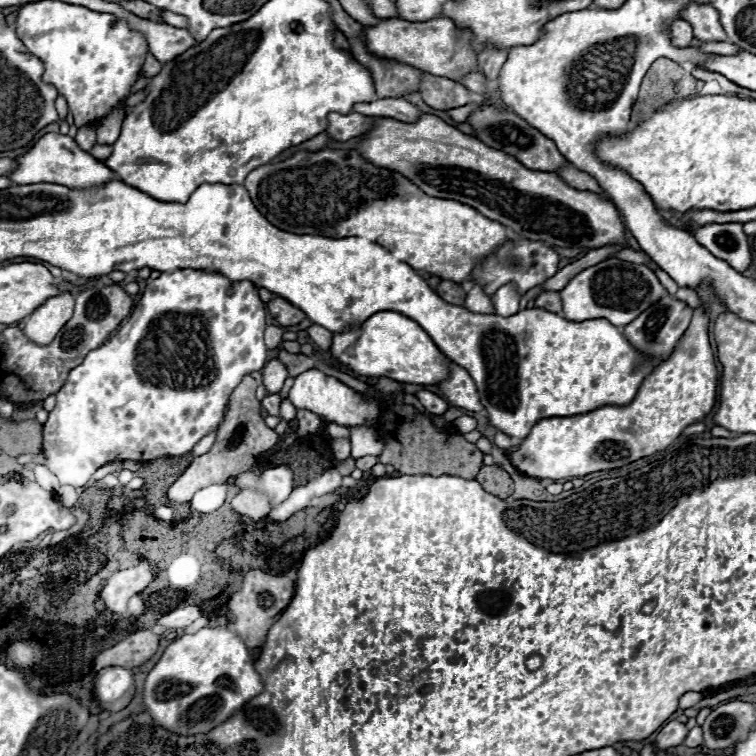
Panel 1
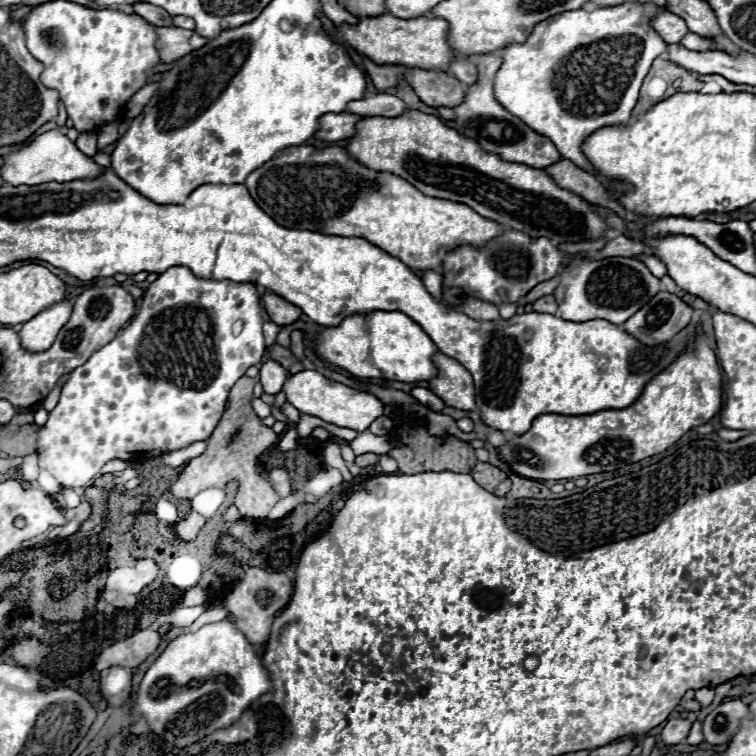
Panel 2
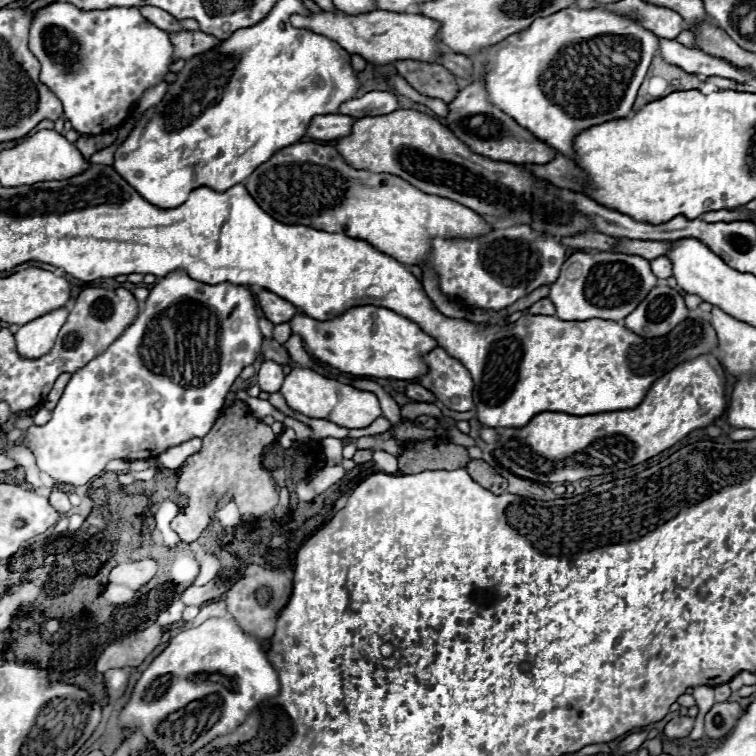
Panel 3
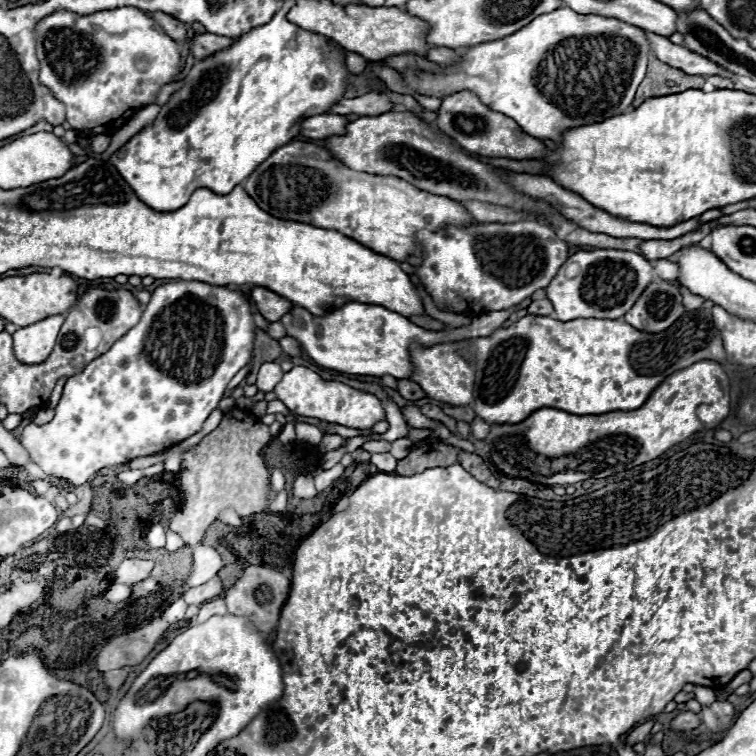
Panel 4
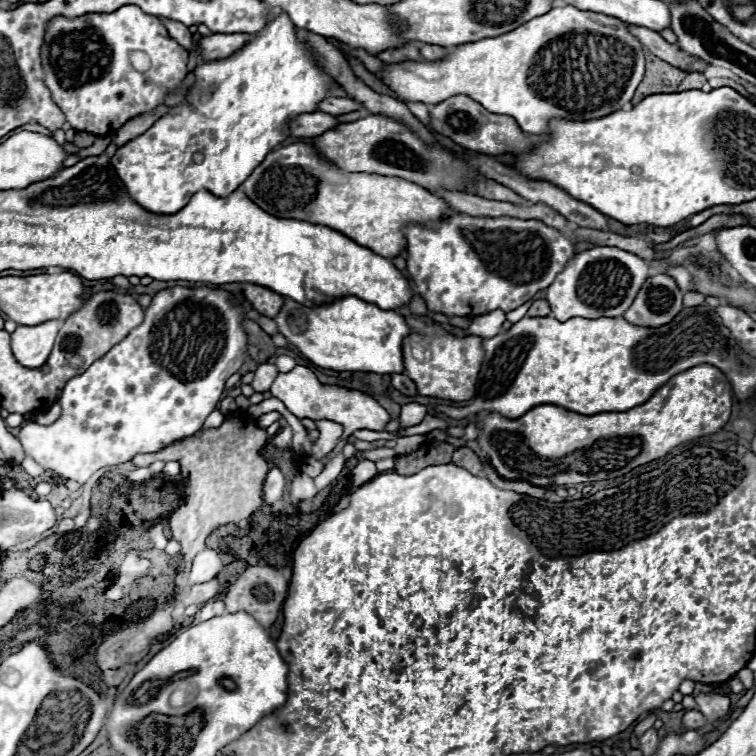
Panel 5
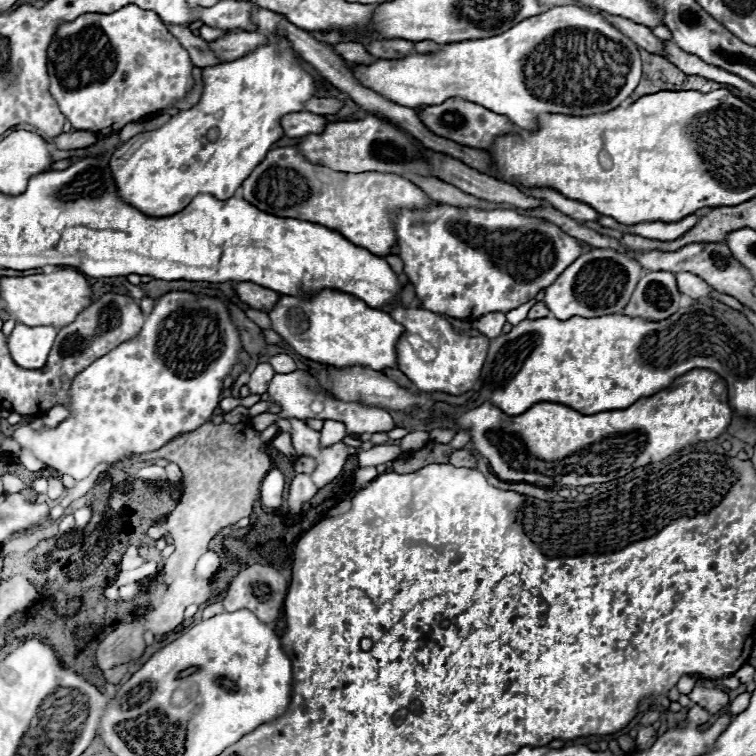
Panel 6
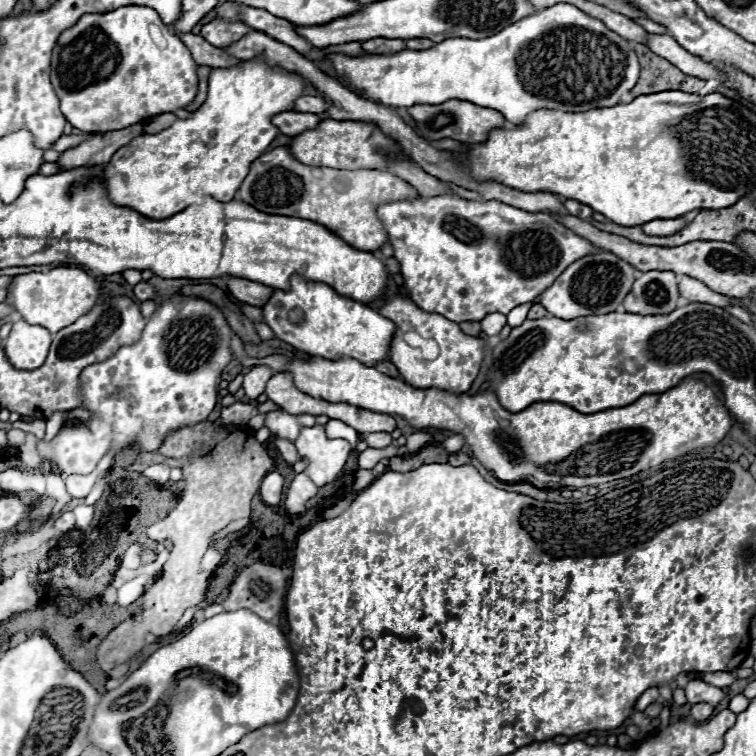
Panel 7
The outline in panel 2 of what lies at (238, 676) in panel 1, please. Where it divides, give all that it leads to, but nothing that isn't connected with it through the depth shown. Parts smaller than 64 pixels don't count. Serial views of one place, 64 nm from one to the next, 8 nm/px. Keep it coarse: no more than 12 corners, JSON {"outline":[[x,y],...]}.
{"outline":[[230,620],[180,634],[130,714],[184,748],[272,690]]}

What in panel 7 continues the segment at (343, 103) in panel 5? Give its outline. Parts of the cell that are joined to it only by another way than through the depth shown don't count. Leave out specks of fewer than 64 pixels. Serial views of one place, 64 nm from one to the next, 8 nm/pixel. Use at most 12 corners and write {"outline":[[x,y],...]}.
{"outline":[[302,96],[294,112],[318,114],[328,110],[320,96]]}

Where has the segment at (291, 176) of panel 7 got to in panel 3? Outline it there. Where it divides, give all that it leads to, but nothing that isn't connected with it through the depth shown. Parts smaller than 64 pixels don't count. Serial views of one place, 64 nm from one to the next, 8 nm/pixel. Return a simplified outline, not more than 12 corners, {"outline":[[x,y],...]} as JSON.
{"outline":[[298,142],[246,178],[284,224],[342,232],[402,264],[492,228],[392,174]]}

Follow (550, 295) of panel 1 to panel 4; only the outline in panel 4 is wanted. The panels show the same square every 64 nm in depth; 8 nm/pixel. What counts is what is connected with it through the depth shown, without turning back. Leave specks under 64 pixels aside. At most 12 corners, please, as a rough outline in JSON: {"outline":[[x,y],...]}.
{"outline":[[534,300],[528,314],[550,316],[552,304],[544,300]]}

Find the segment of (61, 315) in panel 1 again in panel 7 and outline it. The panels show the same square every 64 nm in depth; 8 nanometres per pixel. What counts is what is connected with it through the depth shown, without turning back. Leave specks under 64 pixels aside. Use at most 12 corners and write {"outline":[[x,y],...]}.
{"outline":[[18,320],[4,340],[18,370],[40,368],[52,334]]}

